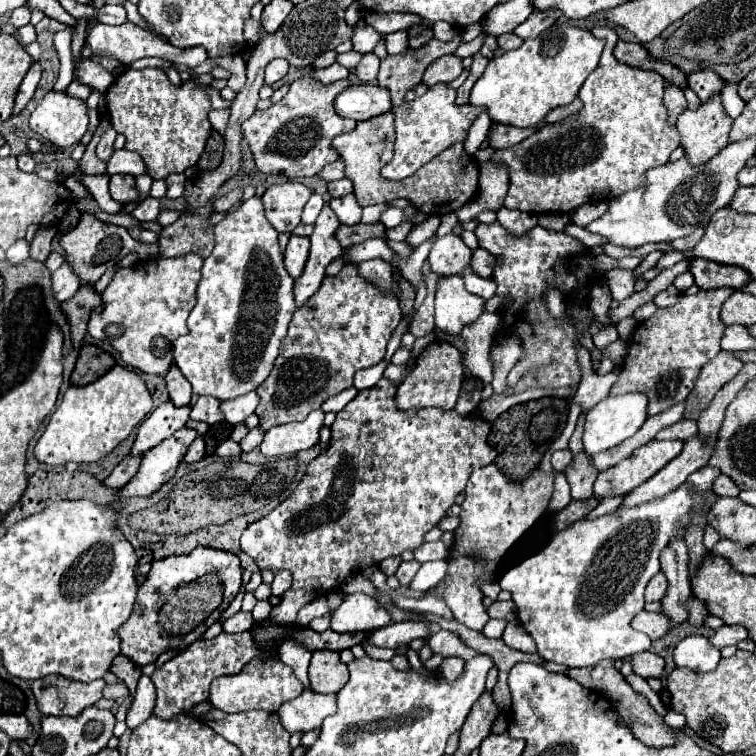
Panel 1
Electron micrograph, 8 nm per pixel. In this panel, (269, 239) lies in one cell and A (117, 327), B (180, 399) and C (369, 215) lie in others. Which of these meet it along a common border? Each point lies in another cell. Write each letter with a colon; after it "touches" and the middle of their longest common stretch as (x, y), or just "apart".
A: touches (189, 313)
B: touches (184, 376)
C: apart

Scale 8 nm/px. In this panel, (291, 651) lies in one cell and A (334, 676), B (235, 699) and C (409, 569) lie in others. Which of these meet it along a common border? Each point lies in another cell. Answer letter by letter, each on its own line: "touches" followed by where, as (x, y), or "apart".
A: touches (308, 672)
B: touches (293, 672)
C: apart

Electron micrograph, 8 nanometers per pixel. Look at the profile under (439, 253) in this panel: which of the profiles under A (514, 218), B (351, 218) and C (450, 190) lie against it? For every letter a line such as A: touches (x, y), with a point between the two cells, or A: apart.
A: apart
B: apart
C: apart

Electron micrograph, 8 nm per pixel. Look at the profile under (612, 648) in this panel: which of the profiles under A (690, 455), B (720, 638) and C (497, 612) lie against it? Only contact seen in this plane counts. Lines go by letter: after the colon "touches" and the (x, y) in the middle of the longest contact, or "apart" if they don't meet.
A: touches (654, 497)
B: apart
C: touches (516, 608)

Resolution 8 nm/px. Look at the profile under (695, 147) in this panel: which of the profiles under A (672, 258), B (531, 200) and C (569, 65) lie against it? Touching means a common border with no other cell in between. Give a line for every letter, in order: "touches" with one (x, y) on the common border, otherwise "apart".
A: apart
B: touches (678, 133)
C: apart

